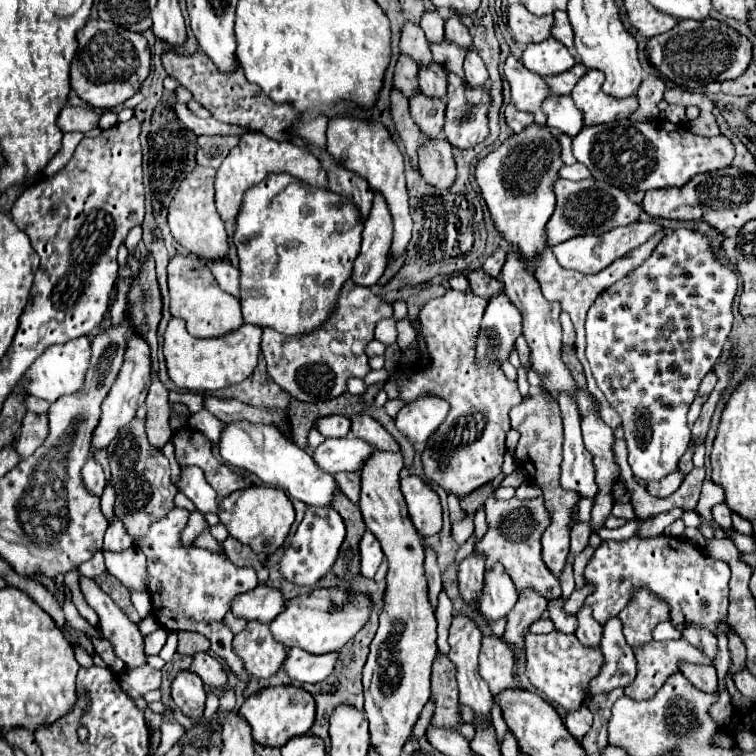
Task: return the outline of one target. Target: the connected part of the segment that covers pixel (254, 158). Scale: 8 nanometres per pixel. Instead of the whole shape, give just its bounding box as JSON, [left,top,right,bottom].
[214,132,328,220]

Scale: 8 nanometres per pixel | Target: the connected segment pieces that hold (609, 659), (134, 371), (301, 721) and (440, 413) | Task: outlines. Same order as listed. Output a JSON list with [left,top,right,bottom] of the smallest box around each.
[[590,618,636,696],[92,334,150,450],[240,686,316,748],[396,398,448,444]]

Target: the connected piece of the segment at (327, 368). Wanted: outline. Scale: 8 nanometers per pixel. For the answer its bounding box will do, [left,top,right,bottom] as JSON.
[261,280,392,402]

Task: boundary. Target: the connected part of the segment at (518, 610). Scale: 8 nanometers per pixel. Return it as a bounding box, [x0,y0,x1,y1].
[504,588,548,652]

